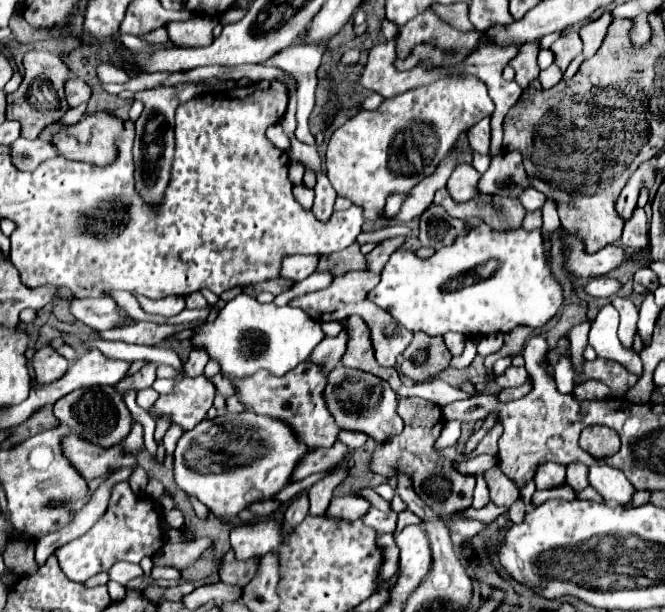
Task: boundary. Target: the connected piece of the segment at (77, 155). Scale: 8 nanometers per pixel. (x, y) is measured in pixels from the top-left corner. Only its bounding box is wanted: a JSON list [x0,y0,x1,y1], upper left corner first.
[54,113,124,167]

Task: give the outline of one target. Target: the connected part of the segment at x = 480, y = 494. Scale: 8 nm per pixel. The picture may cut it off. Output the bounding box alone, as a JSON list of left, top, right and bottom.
[474,475,490,507]

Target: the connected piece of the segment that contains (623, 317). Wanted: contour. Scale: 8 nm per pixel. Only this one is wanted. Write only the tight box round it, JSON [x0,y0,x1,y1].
[612,297,639,345]

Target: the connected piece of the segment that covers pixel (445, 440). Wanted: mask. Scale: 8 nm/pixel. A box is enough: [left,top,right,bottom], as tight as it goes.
[436,421,460,449]

